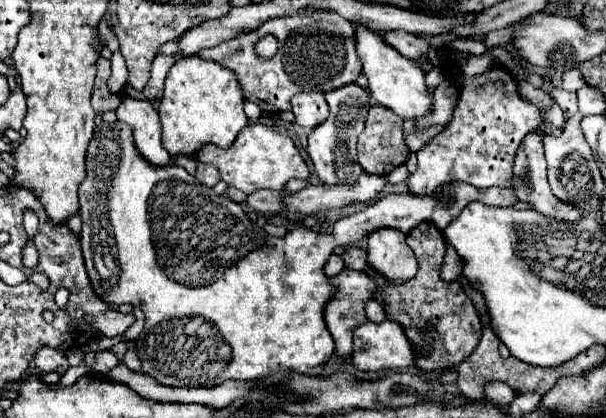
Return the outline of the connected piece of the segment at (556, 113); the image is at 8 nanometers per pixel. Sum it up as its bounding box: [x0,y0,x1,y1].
[542,104,564,128]

